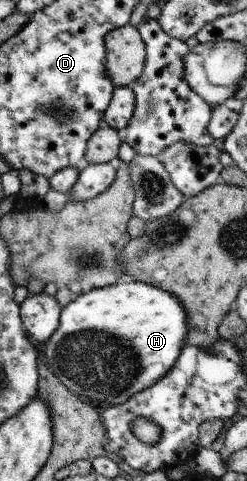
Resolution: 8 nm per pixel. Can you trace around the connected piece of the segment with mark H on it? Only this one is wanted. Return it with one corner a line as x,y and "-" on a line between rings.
126,274
121,277
116,284
106,286
105,288
98,288
90,290
89,293
82,293
75,301
69,303
64,312
60,314
60,328
45,343
41,349
41,358
44,360
45,365
51,369
51,372
65,385
69,392
77,395
79,399
89,402
93,408
99,406
115,406
117,404
125,404
128,400
137,396
137,393
144,392
145,389
152,388
157,381
164,379
168,372
176,365
183,352
186,341
188,340
188,311
184,309
184,305
177,298
175,294
168,293
162,288
133,280

